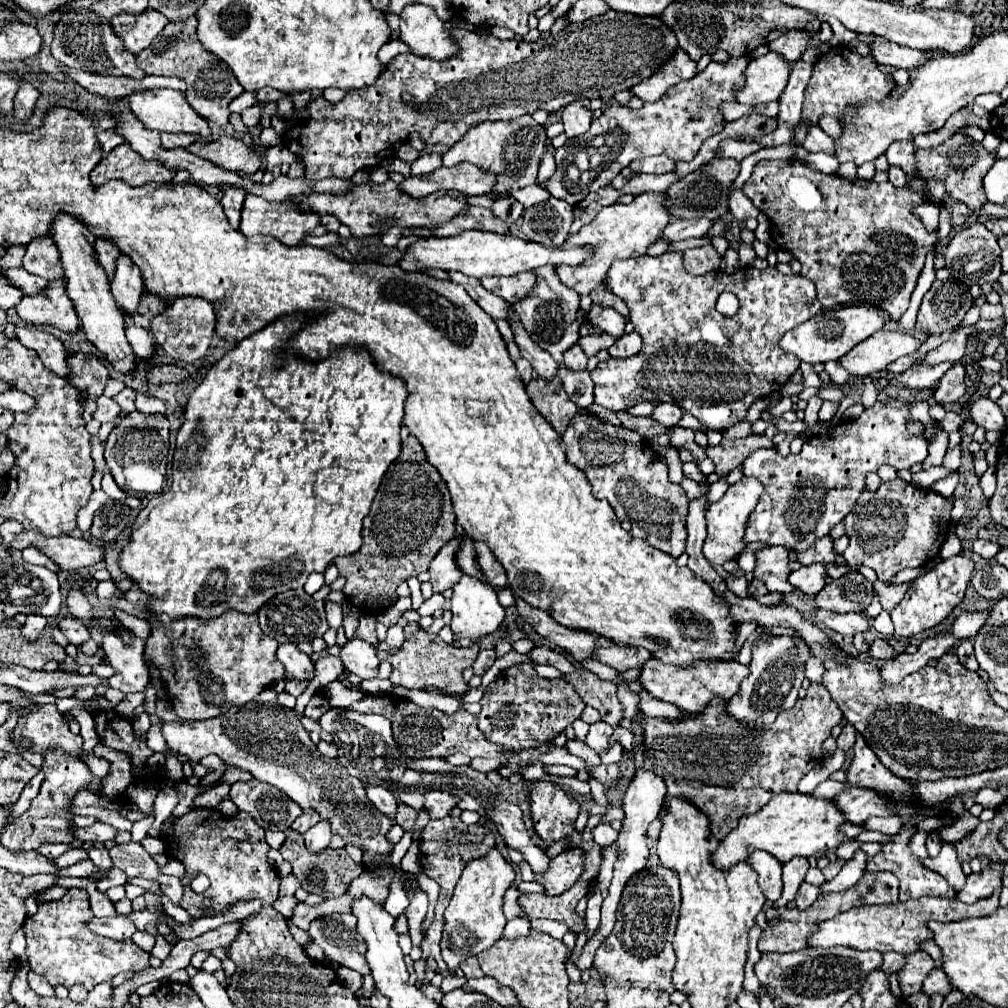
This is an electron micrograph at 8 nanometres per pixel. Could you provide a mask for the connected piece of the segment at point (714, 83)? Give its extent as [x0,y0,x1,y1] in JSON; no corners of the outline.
[546,56,748,206]

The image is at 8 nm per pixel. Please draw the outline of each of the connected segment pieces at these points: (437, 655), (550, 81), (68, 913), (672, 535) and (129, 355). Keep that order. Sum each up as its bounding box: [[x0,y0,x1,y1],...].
[[380,622,480,696],[284,10,678,178],[22,888,148,990],[562,408,690,558],[50,214,134,372]]

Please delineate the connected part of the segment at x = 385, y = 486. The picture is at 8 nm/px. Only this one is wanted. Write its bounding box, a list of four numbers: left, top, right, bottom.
[334,434,456,614]

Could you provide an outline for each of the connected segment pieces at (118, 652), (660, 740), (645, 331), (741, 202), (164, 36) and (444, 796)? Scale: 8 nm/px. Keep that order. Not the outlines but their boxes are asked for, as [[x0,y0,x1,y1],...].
[[102,630,150,694],[642,682,842,840],[590,250,822,430],[728,190,760,222],[136,18,244,126],[424,790,458,818]]

